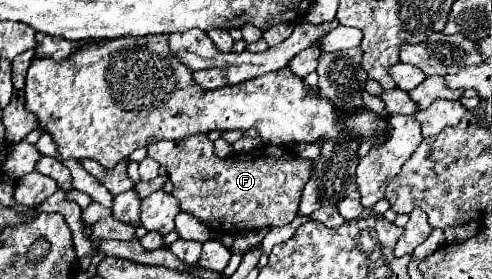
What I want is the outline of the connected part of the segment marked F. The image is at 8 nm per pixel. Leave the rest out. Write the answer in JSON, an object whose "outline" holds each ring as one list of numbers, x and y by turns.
{"outline":[[196,134,188,140,154,142,146,150,150,158,166,168,174,184,172,194,180,200,182,212,202,220,216,234,290,224,298,216,302,190,312,172,312,160,300,158,286,146,264,144,244,156,218,158,206,134]]}

